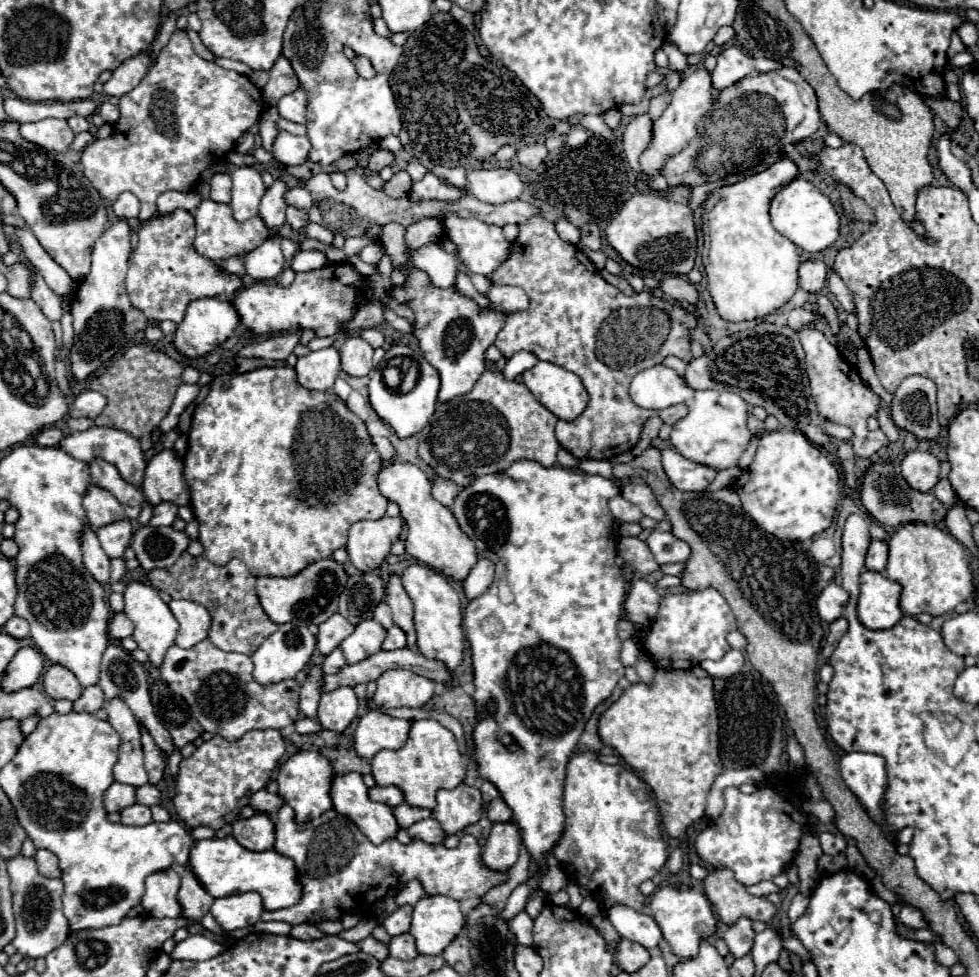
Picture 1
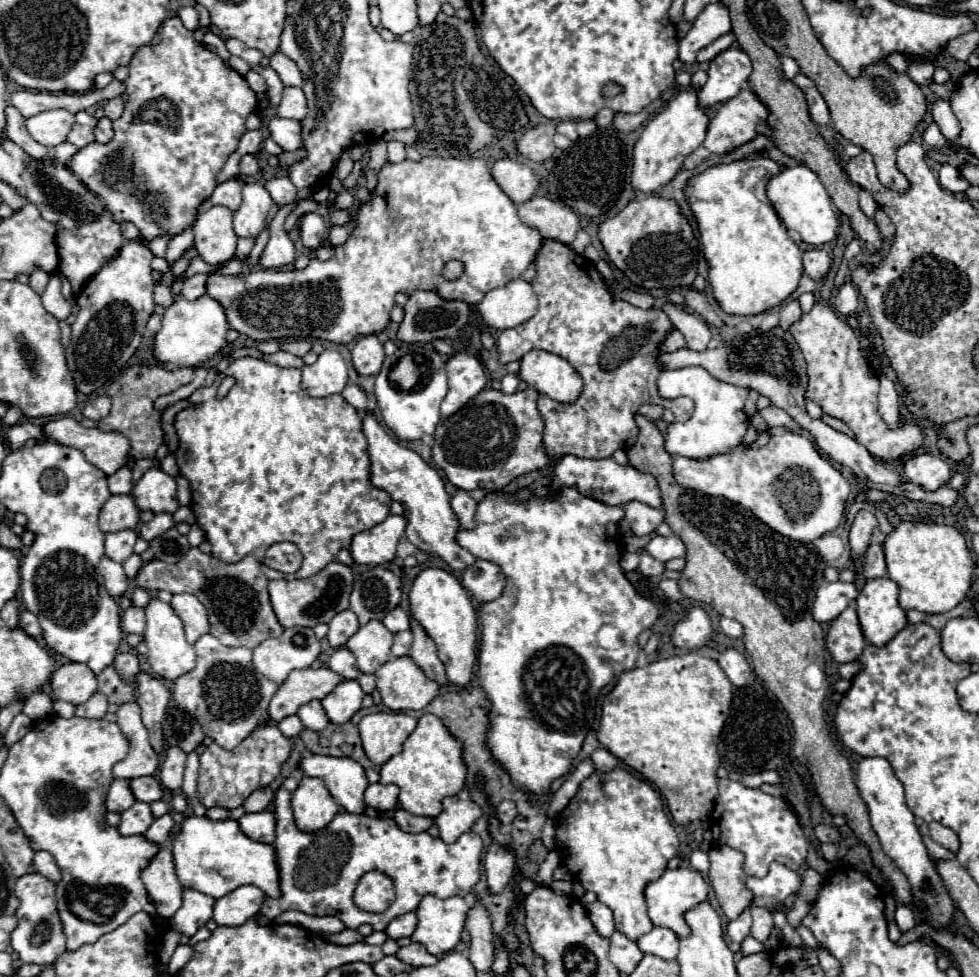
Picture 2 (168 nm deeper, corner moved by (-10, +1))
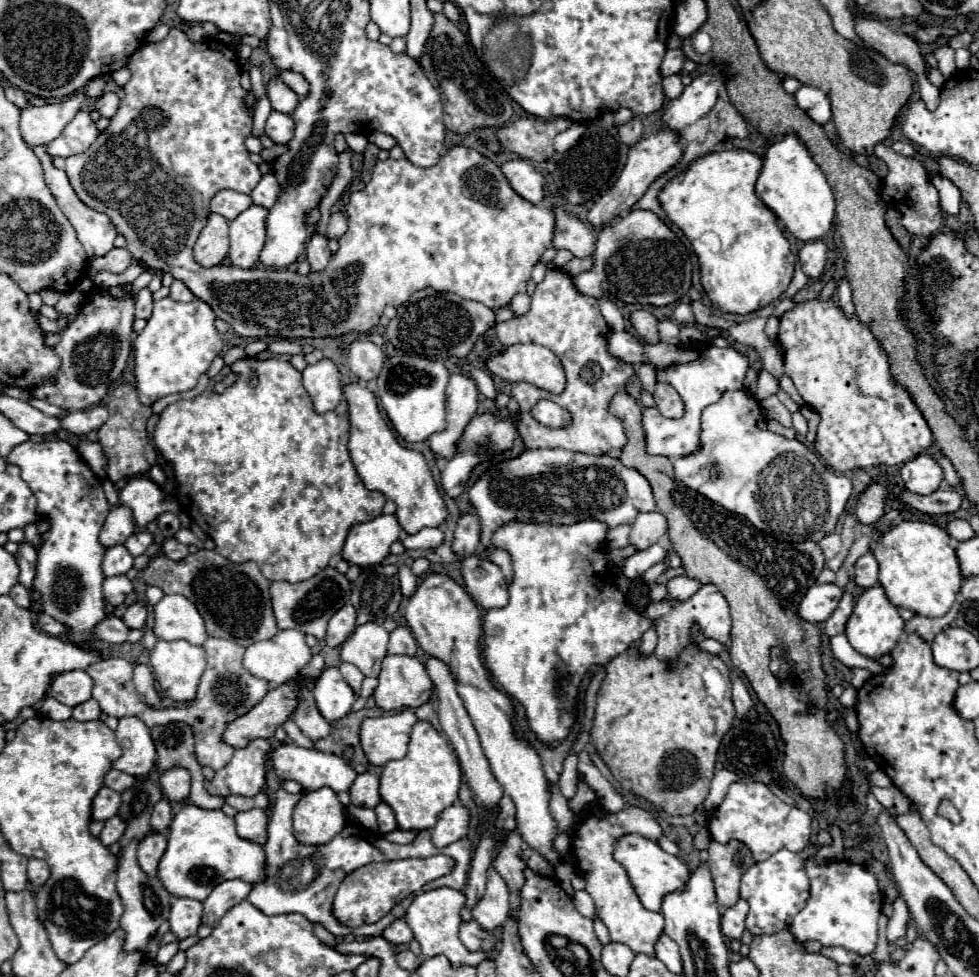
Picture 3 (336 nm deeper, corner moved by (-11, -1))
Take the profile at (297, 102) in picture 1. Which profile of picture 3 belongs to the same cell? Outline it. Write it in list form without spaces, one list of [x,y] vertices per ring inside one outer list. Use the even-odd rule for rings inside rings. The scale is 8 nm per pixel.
[[[271,78],[267,82],[267,98],[273,110],[285,114],[291,114],[295,110],[295,104],[299,104],[299,96],[281,78]]]

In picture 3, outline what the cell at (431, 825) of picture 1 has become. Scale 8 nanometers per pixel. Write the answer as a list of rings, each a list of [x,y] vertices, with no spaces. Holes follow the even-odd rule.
[[[379,802],[375,806],[375,816],[377,816],[377,824],[379,824],[379,832],[393,832],[395,828],[395,814],[391,812],[391,808],[387,808],[387,804]]]

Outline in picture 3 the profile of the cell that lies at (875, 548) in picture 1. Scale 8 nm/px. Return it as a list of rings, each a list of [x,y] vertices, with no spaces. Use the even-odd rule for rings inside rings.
[[[867,552],[855,562],[853,580],[859,588],[871,588],[877,584],[877,572],[879,572],[879,568],[875,564],[875,558],[871,556],[871,552]]]

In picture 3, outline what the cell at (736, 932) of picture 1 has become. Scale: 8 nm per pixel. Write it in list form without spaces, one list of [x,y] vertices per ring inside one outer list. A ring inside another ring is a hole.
[[[739,898],[737,904],[733,904],[731,908],[725,908],[723,910],[723,916],[721,916],[721,930],[727,938],[735,938],[739,940],[743,930],[745,930],[745,916],[747,916],[747,910],[749,910],[749,904]]]

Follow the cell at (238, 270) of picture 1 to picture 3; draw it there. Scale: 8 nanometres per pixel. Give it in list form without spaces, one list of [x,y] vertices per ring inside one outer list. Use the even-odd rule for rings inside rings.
[[[173,280],[173,284],[171,284],[171,292],[169,292],[169,298],[171,298],[171,300],[177,300],[177,302],[189,302],[189,300],[193,300],[195,296],[191,296],[189,288],[187,288],[183,282]]]

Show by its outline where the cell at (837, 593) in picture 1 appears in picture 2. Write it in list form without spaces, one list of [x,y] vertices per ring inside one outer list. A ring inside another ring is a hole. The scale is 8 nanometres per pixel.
[[[826,582],[818,588],[816,600],[814,600],[814,620],[816,622],[832,622],[846,610],[850,602],[854,602],[858,596],[858,590],[854,584],[846,582]]]

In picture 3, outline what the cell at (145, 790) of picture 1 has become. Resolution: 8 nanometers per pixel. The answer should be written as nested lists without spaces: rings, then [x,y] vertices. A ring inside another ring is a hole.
[[[109,770],[103,784],[107,788],[115,790],[115,792],[125,792],[127,788],[131,788],[135,784],[135,778],[129,776],[129,774],[125,774],[125,772],[119,772],[119,770]]]

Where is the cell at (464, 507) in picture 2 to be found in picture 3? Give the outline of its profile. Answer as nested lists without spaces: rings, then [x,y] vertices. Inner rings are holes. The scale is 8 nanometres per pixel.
[[[465,514],[459,518],[455,536],[453,536],[453,552],[457,556],[473,556],[479,546],[479,522],[473,514]]]

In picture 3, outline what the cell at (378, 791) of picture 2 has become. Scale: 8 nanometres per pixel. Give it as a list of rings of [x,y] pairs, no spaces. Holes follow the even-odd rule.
[[[371,772],[357,774],[355,782],[349,788],[351,804],[353,806],[365,806],[365,808],[375,808],[379,804],[379,778]]]

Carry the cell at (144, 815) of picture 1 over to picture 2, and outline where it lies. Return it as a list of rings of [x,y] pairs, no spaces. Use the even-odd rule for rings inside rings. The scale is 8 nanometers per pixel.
[[[136,802],[132,808],[128,808],[126,812],[122,812],[122,820],[120,820],[120,834],[124,836],[132,836],[132,834],[144,834],[152,822],[154,822],[154,814],[150,810],[150,804],[144,802]]]

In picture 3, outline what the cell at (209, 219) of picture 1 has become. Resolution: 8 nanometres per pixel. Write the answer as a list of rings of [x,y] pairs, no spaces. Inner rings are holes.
[[[209,214],[209,220],[205,228],[201,230],[195,248],[193,248],[193,258],[197,264],[203,268],[211,268],[227,256],[229,248],[229,224],[223,220],[219,214]]]

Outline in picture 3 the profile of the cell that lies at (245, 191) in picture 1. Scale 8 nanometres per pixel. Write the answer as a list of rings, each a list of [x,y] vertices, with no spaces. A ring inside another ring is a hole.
[[[251,206],[243,214],[239,214],[231,224],[231,246],[229,246],[229,262],[239,268],[253,268],[259,260],[265,240],[263,216],[267,216],[265,208]]]

